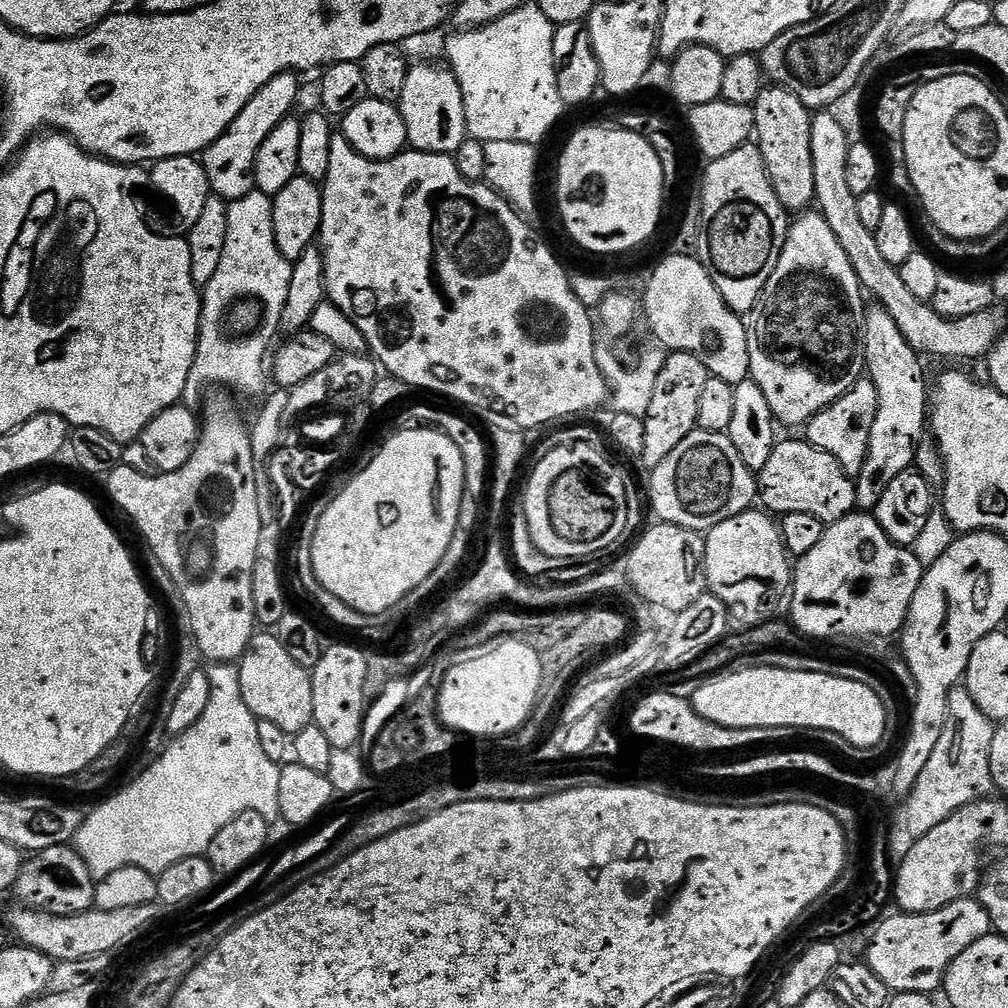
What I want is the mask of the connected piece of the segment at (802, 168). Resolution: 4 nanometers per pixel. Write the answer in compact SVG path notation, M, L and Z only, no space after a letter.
M765 86L752 108L756 131L755 143L760 149L770 182L778 194L778 202L792 214L800 214L813 207L814 158L810 150L810 130L813 113L790 90L779 86Z

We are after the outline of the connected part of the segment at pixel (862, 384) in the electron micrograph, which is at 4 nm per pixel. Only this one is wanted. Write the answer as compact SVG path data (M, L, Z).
M861 378L854 387L846 390L842 398L838 398L826 410L814 414L814 418L806 425L806 439L818 450L826 450L826 454L834 454L838 458L838 466L846 470L853 478L860 475L866 462L866 454L870 446L870 429L874 427L874 418L878 414L878 390L874 382Z

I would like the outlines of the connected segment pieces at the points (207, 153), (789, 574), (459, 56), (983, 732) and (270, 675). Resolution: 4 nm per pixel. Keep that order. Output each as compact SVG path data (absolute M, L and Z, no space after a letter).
M283 72L270 78L270 82L266 82L266 86L262 86L262 90L258 90L258 94L254 94L246 106L242 106L242 114L238 114L227 130L209 148L204 149L202 163L211 195L231 202L254 191L254 162L258 158L258 150L262 150L262 142L270 138L270 130L293 115L292 107L300 96L300 80L301 77L295 72Z
M756 511L738 514L709 528L704 536L707 591L728 607L730 628L736 634L749 632L759 624L767 624L779 613L776 611L783 600L785 603L794 575L779 523L767 511Z
M526 2L518 10L481 28L453 31L448 40L447 63L458 78L462 102L466 102L466 126L471 139L486 145L490 142L522 142L539 145L539 140L555 126L566 111L554 70L554 34L557 25L542 14L535 2Z
M957 686L948 695L948 717L946 726L942 730L942 738L938 738L938 746L934 746L934 754L926 763L926 768L919 775L917 784L903 801L902 810L906 814L907 824L915 838L930 834L934 826L942 826L946 818L954 815L959 808L973 804L976 800L983 800L993 791L992 775L990 774L990 746L994 742L997 725L982 710L978 710L974 698L970 698L967 686Z
M264 630L253 636L238 664L242 698L257 720L274 722L282 730L294 734L313 723L314 694L310 691L309 669L302 667L282 646L280 637Z

